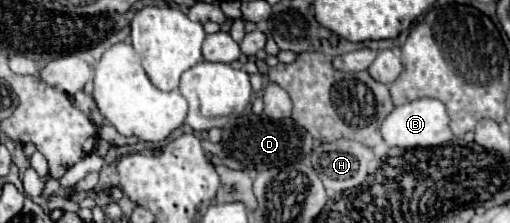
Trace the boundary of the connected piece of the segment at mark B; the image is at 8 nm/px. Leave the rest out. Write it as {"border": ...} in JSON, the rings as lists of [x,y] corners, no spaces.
{"border":[[[418,98],[408,104],[396,106],[386,120],[382,122],[382,138],[388,146],[400,146],[400,148],[416,148],[416,146],[440,146],[454,138],[450,130],[450,116],[446,112],[446,106],[436,98]]]}

